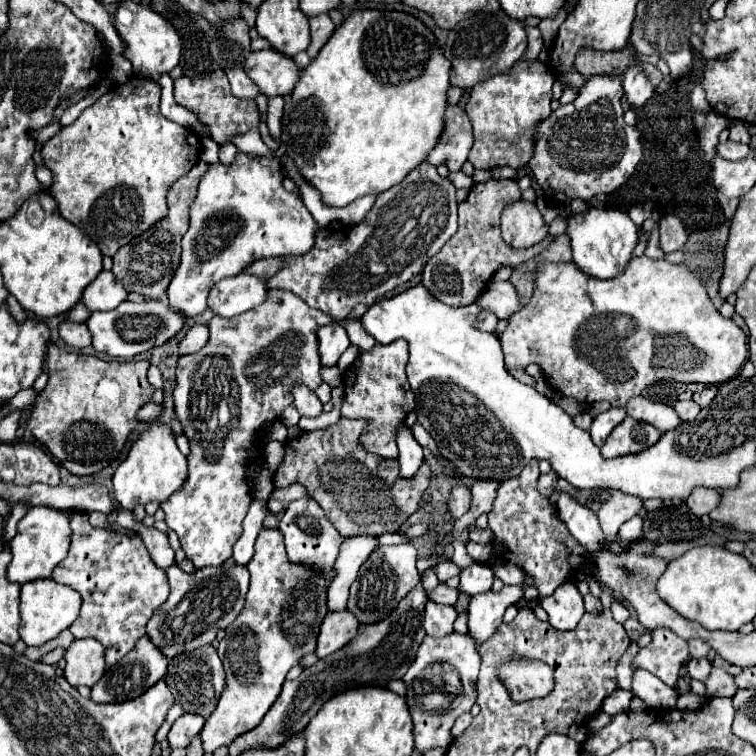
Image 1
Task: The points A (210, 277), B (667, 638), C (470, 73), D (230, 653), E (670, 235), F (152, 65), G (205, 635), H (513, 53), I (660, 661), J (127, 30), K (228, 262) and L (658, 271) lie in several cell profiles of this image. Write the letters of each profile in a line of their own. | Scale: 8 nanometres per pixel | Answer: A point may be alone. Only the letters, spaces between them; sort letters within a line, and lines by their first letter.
A K
B I
C H
D
E
F J
G
L

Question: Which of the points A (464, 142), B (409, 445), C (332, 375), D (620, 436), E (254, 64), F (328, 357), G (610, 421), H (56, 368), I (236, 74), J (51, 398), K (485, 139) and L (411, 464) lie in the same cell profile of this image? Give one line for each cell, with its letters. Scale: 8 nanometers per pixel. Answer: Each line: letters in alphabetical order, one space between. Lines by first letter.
A
B L
C
D
E
F
G
H J
I
K

